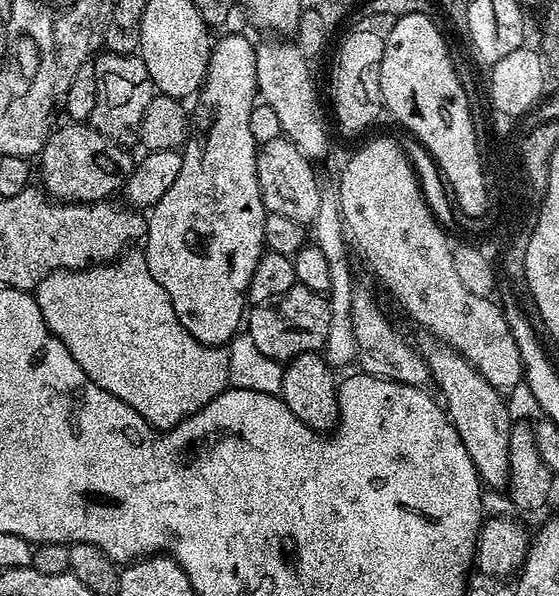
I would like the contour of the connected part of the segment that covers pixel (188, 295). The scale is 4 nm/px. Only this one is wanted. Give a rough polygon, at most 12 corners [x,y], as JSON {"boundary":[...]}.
{"boundary":[[212,45],[181,171],[143,253],[185,330],[222,347],[265,253],[245,76]]}

